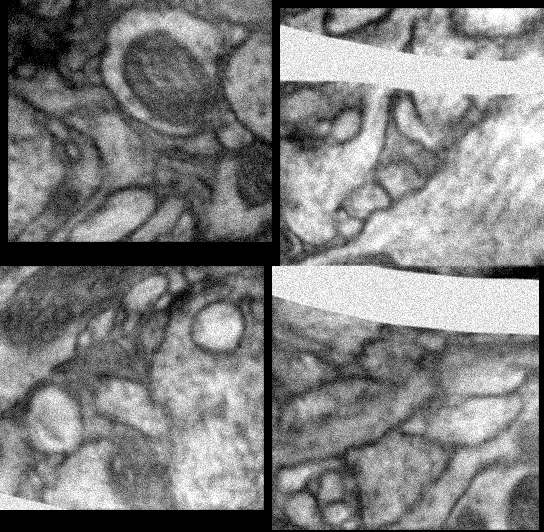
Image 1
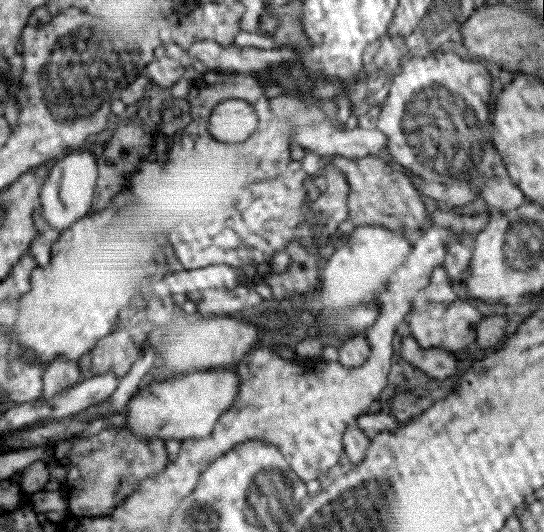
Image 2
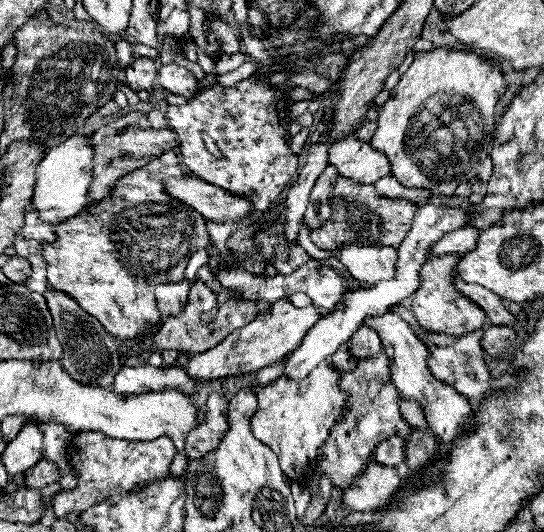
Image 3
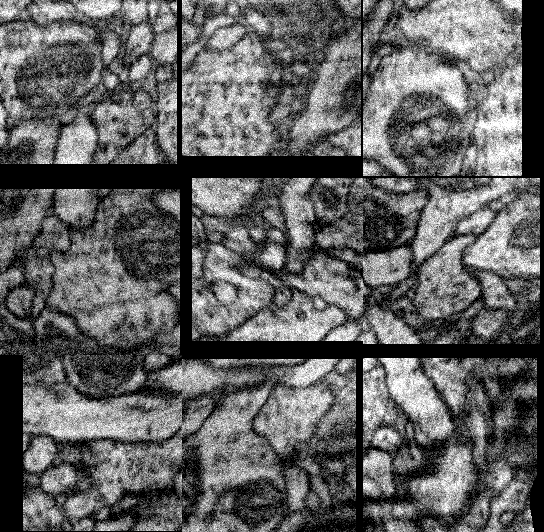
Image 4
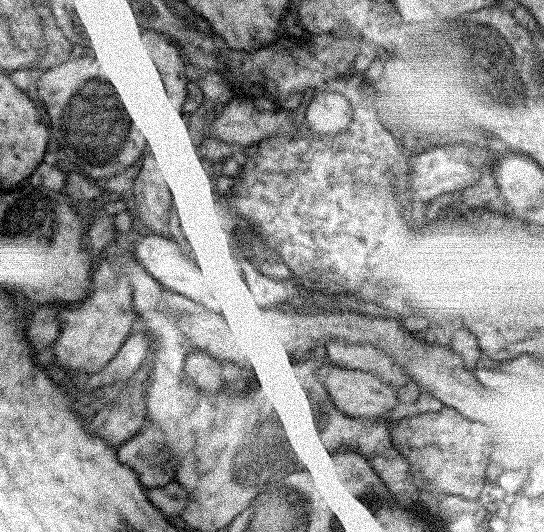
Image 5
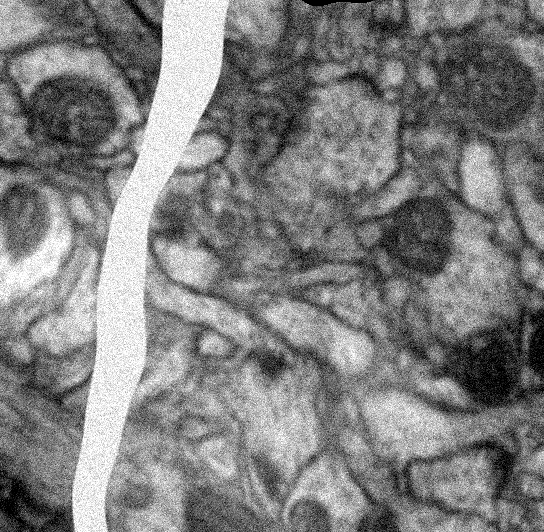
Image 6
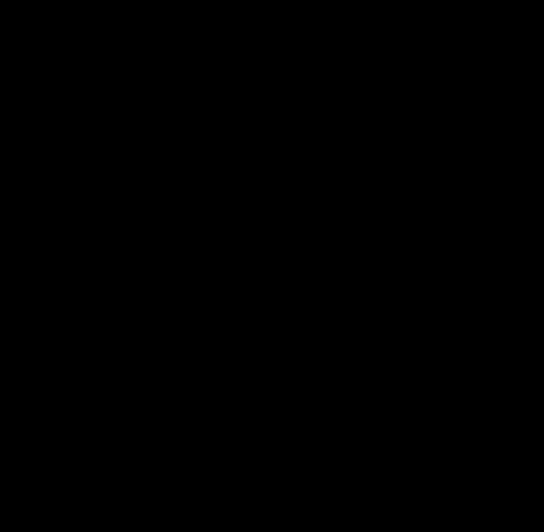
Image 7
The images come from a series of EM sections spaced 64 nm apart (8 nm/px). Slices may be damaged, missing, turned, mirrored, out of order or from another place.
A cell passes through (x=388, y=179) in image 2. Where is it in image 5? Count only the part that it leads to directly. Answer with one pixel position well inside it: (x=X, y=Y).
(x=151, y=195)

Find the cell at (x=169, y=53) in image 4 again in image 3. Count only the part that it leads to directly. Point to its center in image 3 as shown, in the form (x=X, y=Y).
(x=177, y=79)

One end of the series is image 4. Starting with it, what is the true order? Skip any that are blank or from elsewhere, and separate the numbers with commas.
4, 3, 6, 2, 1, 5

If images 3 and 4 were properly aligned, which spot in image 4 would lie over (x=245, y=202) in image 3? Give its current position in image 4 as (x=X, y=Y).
(x=231, y=191)

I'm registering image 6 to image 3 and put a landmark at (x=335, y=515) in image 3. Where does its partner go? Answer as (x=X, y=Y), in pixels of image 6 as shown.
(x=243, y=497)

